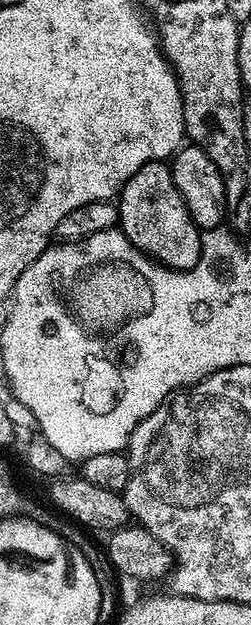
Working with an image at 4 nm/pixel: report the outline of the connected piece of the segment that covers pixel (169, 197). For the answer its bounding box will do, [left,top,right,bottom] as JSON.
[116,162,203,271]

